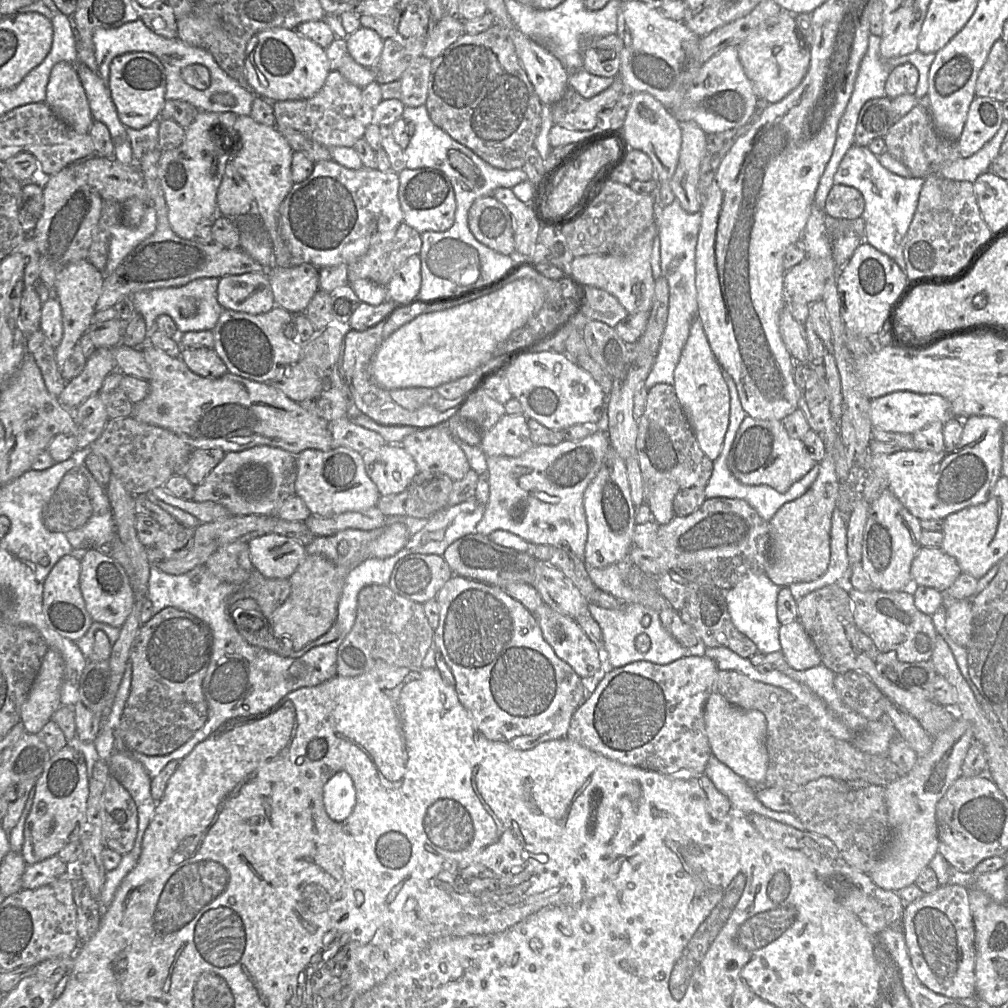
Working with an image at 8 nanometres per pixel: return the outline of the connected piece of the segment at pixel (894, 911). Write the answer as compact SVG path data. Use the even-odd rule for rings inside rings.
M759 814L749 816L759 833L768 840L803 852L812 862L817 878L824 885L830 898L854 913L870 933L879 935L888 927L903 925L905 903L894 891L877 886L868 874L851 867L841 856L835 844L827 837L777 822Z

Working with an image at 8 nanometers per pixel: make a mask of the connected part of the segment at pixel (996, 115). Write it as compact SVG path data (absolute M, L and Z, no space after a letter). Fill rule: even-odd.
M975 97L971 102L967 119L957 148L960 157L968 158L993 138L1004 121L1002 102L989 97Z

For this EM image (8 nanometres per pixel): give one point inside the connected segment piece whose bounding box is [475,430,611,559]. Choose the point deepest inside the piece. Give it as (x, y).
(538, 496)

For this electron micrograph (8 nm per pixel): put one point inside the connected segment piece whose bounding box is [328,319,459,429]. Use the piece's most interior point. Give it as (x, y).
(351, 375)

